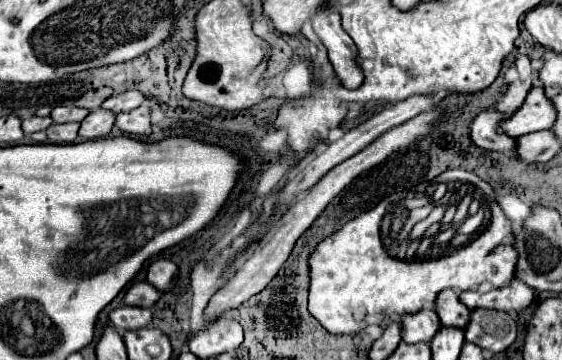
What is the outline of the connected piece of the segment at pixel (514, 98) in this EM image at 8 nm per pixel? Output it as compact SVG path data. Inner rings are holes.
M517 56L515 66L517 66L517 72L519 72L519 80L509 84L507 92L503 94L503 98L495 104L495 108L499 112L505 112L505 114L513 114L523 106L529 90L533 88L533 80L535 80L529 56Z

